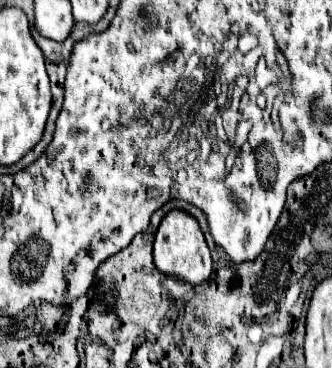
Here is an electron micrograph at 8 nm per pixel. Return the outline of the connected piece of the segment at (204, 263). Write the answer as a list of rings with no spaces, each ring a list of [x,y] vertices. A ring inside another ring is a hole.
[[[174,209],[162,219],[154,237],[154,263],[162,273],[180,277],[192,285],[200,285],[210,277],[212,273],[210,249],[206,245],[206,239],[198,221],[190,213]]]

